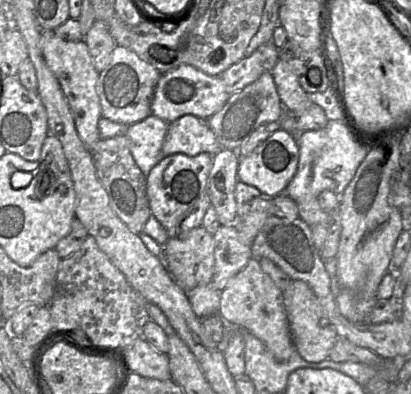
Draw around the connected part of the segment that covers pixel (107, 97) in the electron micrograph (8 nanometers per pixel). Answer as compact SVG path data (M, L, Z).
M117 45L111 62L99 73L97 93L100 98L102 117L125 125L132 125L151 115L151 103L161 72L142 60L135 52Z

